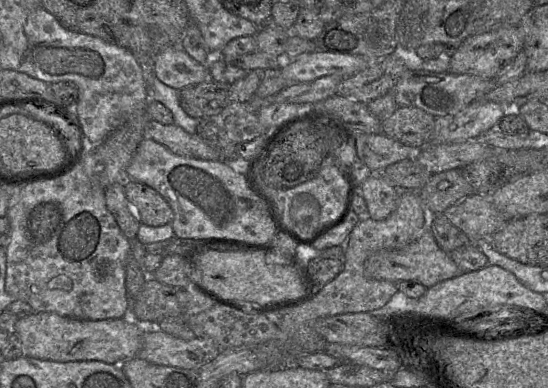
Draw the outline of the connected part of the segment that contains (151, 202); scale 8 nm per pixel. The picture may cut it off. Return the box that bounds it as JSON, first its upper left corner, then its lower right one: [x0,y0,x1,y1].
[124,179,173,227]

